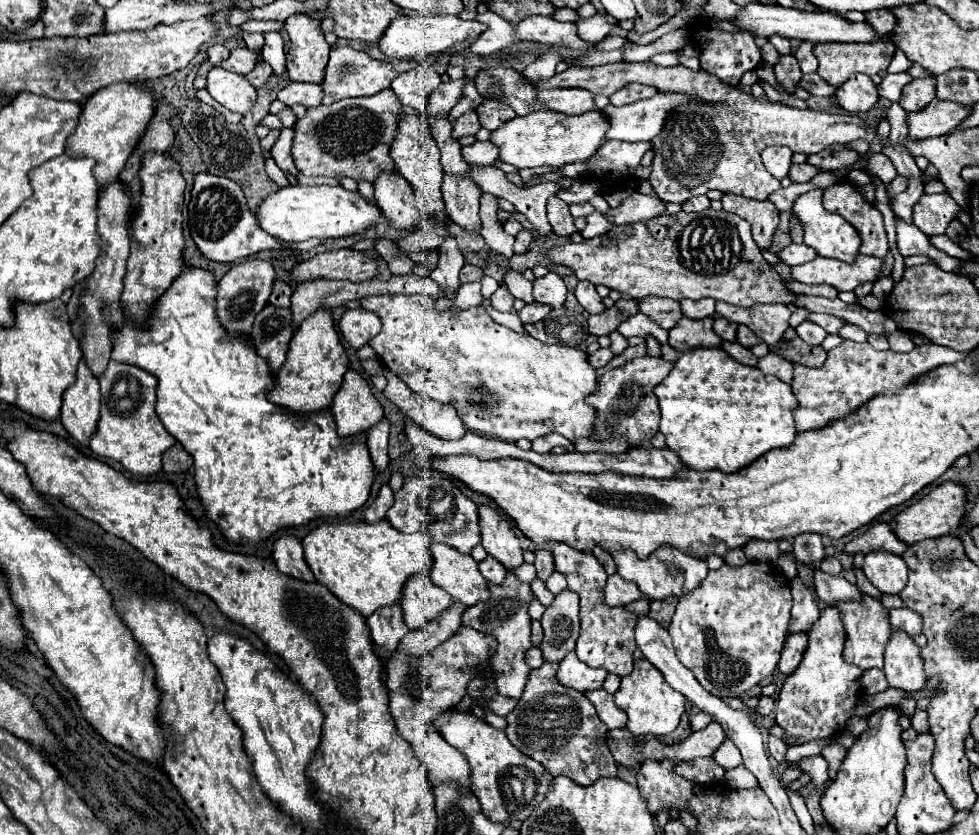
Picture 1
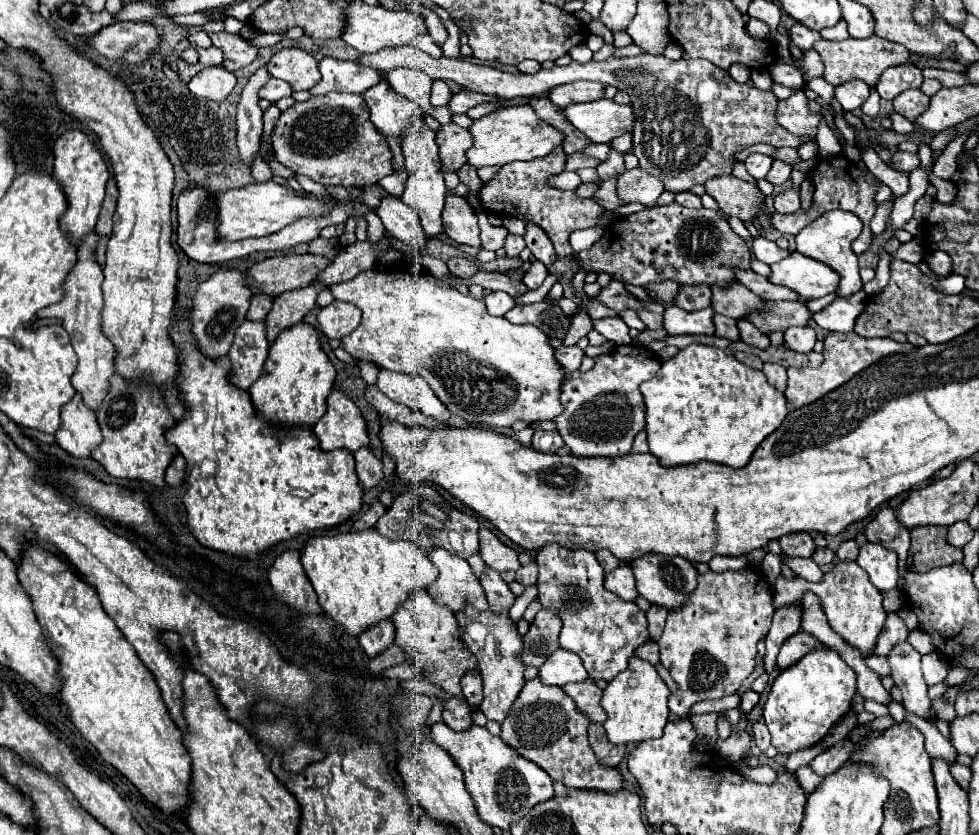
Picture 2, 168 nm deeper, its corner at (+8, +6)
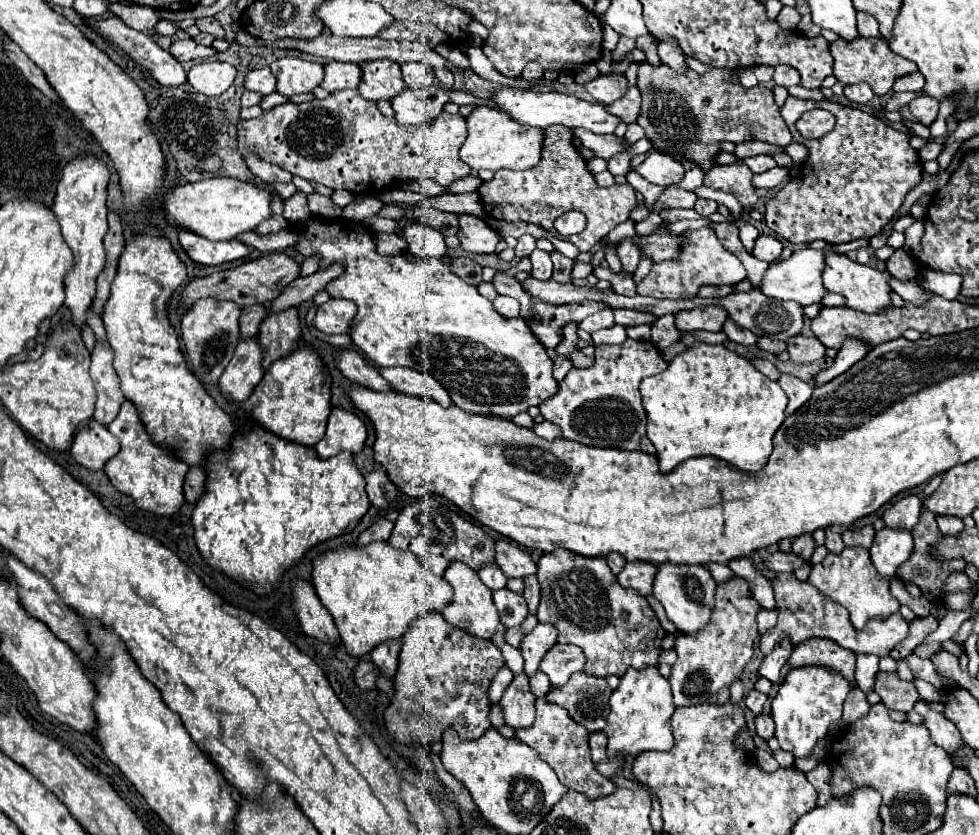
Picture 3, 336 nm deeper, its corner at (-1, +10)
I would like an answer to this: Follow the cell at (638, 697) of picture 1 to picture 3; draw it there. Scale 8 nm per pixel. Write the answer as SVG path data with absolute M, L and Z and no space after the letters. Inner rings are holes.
M645 667L641 671L629 669L621 677L619 687L611 695L611 713L607 717L607 757L635 757L643 751L669 751L673 747L671 715L675 711L673 695L667 679L663 679L657 667Z

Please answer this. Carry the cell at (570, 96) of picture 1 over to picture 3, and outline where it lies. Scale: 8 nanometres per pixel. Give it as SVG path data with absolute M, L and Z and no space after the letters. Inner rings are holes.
M611 73L611 75L599 75L595 81L587 83L585 89L601 103L613 103L619 97L623 97L629 89L627 79L623 73Z

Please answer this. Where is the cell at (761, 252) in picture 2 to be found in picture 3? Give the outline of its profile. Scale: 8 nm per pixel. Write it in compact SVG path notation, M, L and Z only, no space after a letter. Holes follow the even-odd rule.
M759 235L757 241L755 241L755 247L751 251L753 257L761 259L761 261L767 261L767 263L773 263L783 251L783 243L775 237L769 237L769 235Z

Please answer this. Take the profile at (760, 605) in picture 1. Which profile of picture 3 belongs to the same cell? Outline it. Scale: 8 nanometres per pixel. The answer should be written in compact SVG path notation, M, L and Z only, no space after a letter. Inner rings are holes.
M733 577L729 583L717 587L713 617L707 629L695 635L681 635L675 643L677 663L671 667L669 685L677 707L705 703L721 687L729 687L735 679L739 679L741 671L751 661L753 645L759 637L757 621L755 621L759 609L761 607L751 597L745 579Z

